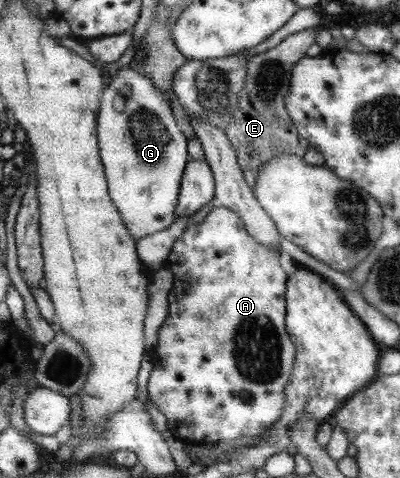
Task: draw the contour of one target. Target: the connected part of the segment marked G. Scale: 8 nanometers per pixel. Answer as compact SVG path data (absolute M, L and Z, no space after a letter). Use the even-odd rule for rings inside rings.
M130 68L116 71L101 97L97 128L100 155L112 199L134 241L166 229L175 219L179 185L186 167L186 139L166 105L155 82Z

